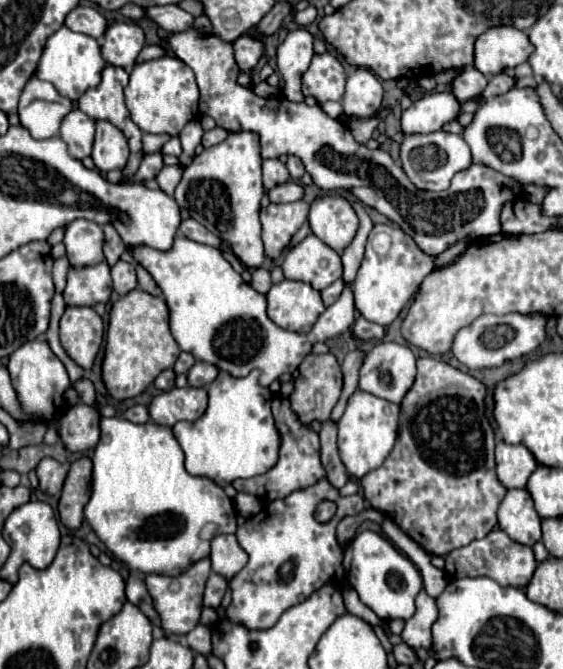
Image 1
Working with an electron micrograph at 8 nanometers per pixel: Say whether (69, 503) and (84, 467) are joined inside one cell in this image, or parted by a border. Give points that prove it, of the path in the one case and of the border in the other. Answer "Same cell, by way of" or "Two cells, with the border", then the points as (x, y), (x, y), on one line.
Same cell, by way of (77, 483)

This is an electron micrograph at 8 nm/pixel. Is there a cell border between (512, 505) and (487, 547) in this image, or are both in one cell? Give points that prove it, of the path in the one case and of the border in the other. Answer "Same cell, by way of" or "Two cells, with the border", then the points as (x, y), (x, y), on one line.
Two cells, with the border (497, 527), (505, 531), (517, 543), (532, 547)

